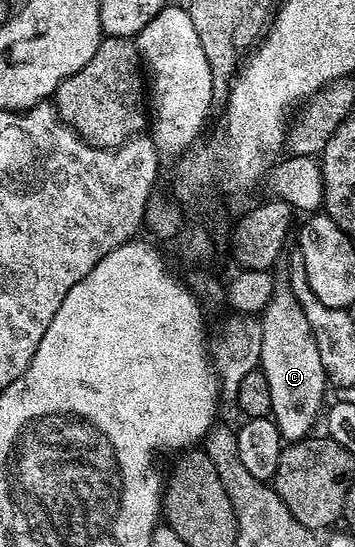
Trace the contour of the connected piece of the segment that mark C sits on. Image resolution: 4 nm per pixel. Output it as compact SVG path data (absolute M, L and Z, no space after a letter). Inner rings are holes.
M288 283L275 285L270 301L259 318L262 325L259 368L267 379L267 387L271 387L272 419L286 442L301 441L314 432L313 424L316 421L318 424L319 414L326 404L327 378L311 323L307 323L305 309Z

